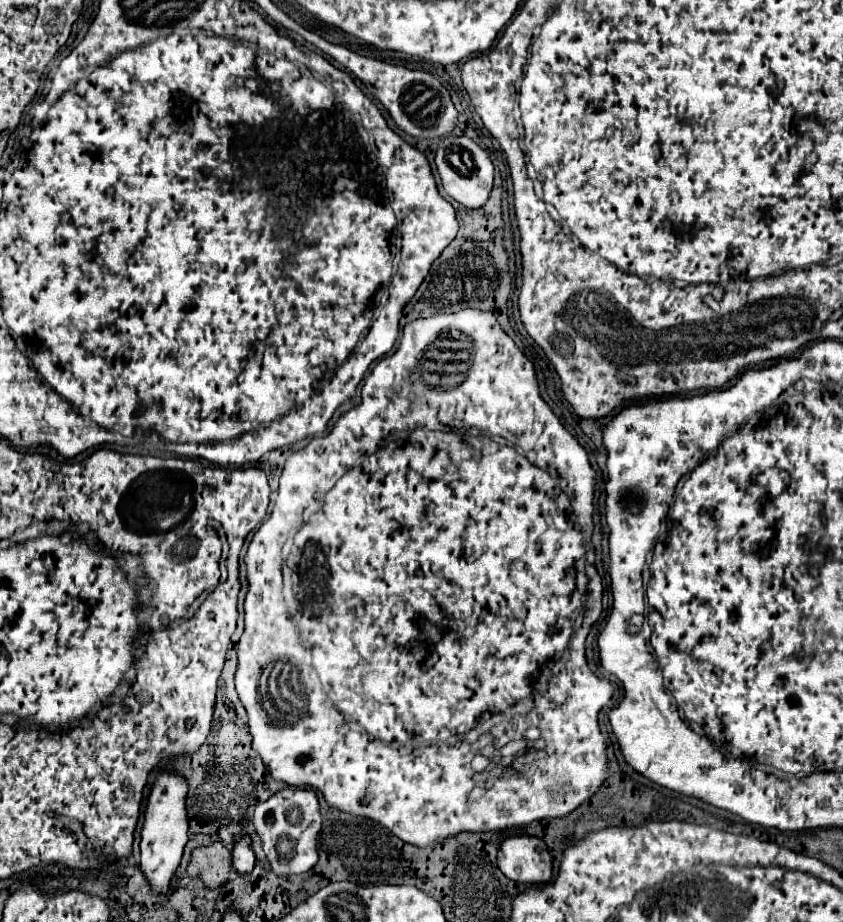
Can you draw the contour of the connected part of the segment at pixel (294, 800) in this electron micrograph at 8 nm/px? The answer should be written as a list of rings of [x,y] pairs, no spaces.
[[[282,789],[268,801],[258,803],[254,811],[254,829],[262,841],[270,869],[274,869],[278,877],[302,875],[316,865],[320,827],[322,817],[318,797],[312,789]]]

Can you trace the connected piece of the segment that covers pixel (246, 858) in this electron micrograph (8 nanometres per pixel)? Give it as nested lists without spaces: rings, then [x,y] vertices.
[[[240,839],[236,841],[234,849],[232,849],[232,865],[234,871],[238,875],[250,875],[252,867],[254,867],[254,853],[250,849],[250,839]]]

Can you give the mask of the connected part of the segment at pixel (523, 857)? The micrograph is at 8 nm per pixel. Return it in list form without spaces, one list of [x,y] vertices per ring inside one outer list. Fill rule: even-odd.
[[[518,835],[502,841],[498,867],[510,881],[522,885],[542,885],[552,879],[552,855],[538,837]]]

